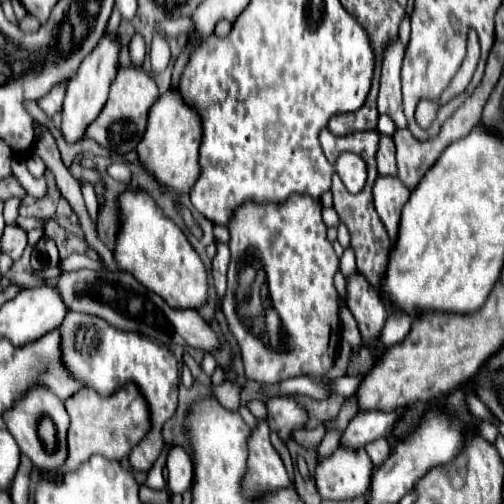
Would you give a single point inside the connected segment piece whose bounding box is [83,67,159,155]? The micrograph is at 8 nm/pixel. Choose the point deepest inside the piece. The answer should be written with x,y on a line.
119,127

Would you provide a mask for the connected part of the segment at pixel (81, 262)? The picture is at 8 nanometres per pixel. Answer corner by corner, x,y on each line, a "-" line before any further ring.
72,254
65,259
61,259
58,264
61,271
71,271
82,268
89,268
96,271
106,269
103,262
92,262
88,256
80,254

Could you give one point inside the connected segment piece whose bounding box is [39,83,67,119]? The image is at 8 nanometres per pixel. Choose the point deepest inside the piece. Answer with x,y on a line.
52,103

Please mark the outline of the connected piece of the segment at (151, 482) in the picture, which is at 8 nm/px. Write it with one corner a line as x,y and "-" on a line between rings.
166,443
161,454
151,469
149,469
149,477
145,481
145,485
149,485
151,489
165,489
165,479
161,475
161,469
166,464
166,459
170,449
174,446
173,443

